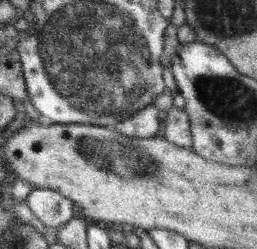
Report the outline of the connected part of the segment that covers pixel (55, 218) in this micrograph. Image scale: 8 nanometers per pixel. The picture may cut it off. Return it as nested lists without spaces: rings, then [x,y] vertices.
[[[34,188],[25,199],[30,211],[51,231],[74,218],[75,203],[50,188]]]

